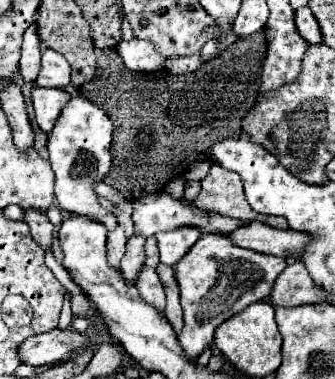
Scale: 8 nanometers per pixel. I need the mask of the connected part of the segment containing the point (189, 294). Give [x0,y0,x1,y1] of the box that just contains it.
[175,233,286,361]

